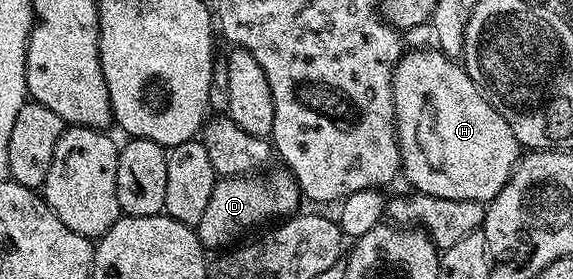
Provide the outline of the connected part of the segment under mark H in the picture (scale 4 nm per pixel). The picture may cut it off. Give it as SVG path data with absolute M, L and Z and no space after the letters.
M430 49L404 53L395 64L391 81L402 177L407 177L411 181L410 189L420 194L437 196L441 200L477 200L490 204L515 171L521 157L519 141L517 136L513 136L513 128L505 124L505 116L493 108L462 65L447 57L442 50Z

